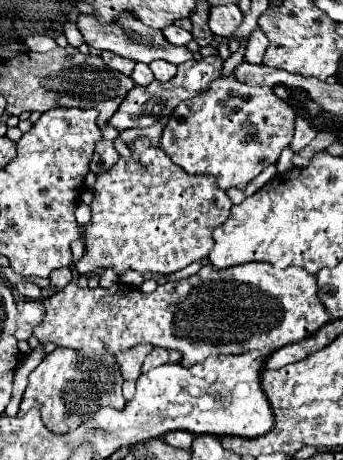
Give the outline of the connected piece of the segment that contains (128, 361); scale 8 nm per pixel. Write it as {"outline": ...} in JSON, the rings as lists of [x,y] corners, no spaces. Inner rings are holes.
{"outline":[[[143,343],[143,345],[139,345],[139,347],[131,347],[131,349],[127,349],[127,351],[119,353],[119,355],[115,355],[115,357],[117,357],[117,363],[119,363],[119,367],[121,367],[123,379],[137,379],[137,377],[141,375],[143,359],[145,359],[145,355],[147,355],[151,349],[153,349],[153,347],[151,347],[149,343]]]}

